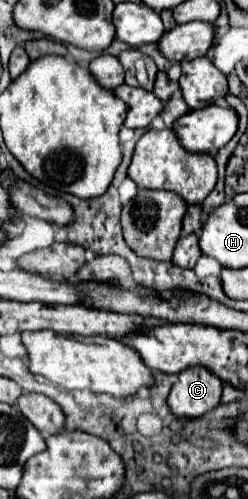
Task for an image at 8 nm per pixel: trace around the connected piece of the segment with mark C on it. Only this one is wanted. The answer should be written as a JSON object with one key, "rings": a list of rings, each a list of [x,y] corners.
{"rings":[[[189,367],[177,377],[167,399],[177,417],[201,417],[219,405],[223,383],[207,367]]]}

